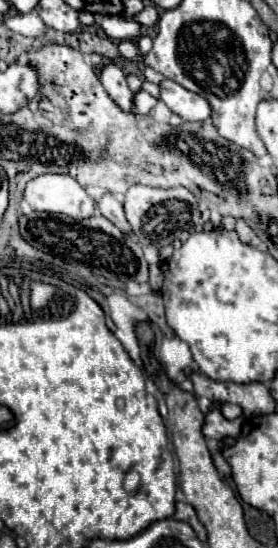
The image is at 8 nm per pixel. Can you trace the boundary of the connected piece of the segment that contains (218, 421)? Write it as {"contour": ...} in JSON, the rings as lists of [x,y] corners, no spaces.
{"contour":[[[213,409],[207,417],[205,417],[205,427],[203,427],[203,435],[207,439],[213,441],[221,441],[225,437],[239,437],[241,433],[241,423],[231,423],[227,421],[219,409]]]}

